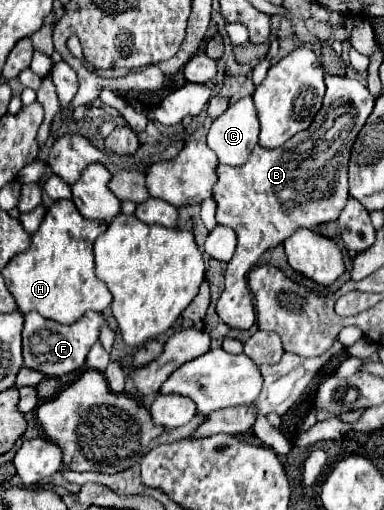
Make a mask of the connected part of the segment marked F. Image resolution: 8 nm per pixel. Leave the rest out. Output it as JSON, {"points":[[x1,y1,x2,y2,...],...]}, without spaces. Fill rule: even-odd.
{"points":[[31,311,25,315,25,329,23,329,23,357,25,367,45,373,47,377,67,375,75,369,81,369,91,345,95,345,99,337,99,329,103,325,103,315,95,311,87,311,83,319,73,325,61,325,51,319,41,317,39,313]]}

